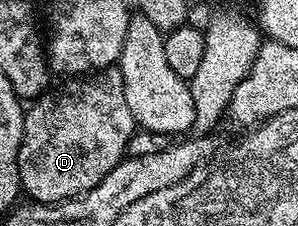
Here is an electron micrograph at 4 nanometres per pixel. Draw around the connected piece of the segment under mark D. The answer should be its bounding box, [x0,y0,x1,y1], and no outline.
[18,67,138,204]

